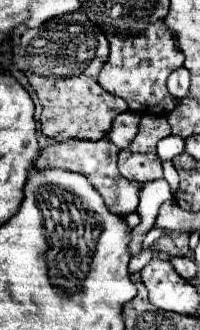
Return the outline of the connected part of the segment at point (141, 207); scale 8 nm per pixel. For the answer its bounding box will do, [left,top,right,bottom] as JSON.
[128,180,173,256]

